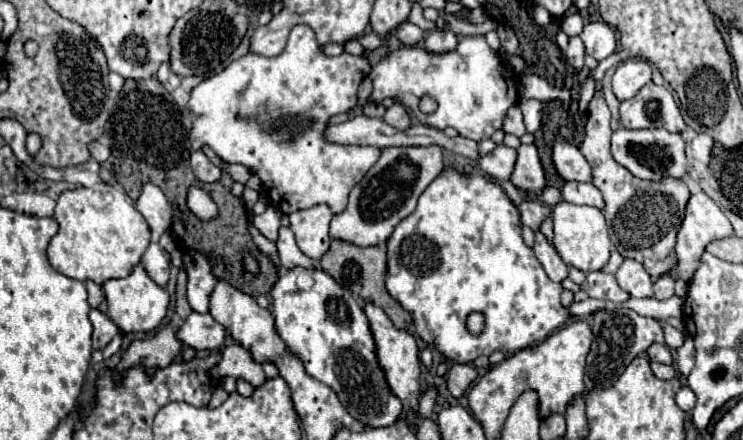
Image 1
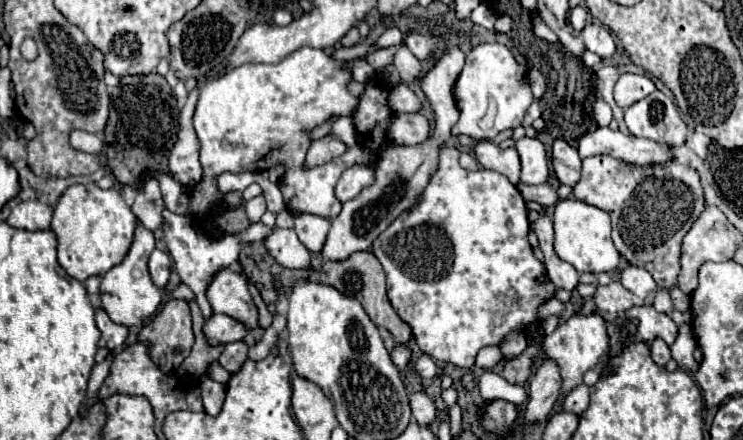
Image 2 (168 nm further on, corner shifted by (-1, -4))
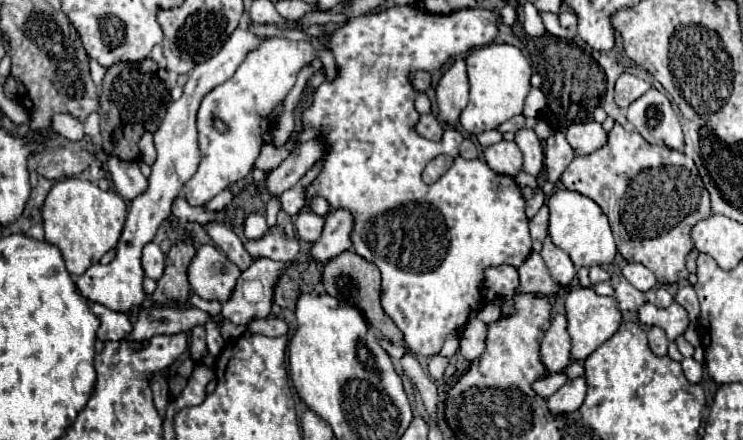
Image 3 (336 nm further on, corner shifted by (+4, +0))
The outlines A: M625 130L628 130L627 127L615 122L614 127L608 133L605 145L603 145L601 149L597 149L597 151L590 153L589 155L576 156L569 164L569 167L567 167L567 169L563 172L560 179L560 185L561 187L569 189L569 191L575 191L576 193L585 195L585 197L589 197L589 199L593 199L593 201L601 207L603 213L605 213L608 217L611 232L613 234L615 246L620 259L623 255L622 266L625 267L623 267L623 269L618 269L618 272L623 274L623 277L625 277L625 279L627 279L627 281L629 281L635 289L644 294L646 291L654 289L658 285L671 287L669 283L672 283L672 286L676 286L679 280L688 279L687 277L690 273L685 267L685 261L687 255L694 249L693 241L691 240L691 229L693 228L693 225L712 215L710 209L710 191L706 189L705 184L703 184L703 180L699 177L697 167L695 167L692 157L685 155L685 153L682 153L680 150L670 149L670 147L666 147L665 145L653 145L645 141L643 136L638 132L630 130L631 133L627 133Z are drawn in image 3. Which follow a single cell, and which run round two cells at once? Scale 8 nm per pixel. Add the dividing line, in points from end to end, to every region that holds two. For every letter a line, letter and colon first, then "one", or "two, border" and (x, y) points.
A: two, border (623, 263), (629, 261), (644, 264), (659, 284)

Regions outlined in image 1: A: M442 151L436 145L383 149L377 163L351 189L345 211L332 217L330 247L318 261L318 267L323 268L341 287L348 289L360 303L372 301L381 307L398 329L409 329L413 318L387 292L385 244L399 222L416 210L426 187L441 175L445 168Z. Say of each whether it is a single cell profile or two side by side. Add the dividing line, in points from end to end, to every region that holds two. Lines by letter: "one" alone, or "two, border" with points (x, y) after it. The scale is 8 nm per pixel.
A: two, border (332, 239), (340, 238), (359, 246), (384, 245)

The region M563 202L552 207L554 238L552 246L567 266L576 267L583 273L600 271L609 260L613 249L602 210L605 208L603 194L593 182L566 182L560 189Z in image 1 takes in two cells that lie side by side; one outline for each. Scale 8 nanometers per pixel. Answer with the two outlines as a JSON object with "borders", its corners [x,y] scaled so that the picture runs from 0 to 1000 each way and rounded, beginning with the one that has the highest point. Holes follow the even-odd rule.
{"borders":[[[[762,414],[758,430],[754,430],[758,455],[771,461],[773,466],[787,466],[793,470],[802,470],[802,475],[812,477],[814,473],[814,457],[812,441],[798,414]]],[[[758,457],[743,470],[746,541],[743,559],[763,605],[775,607],[785,620],[808,616],[820,591],[825,566],[810,477]]]]}

